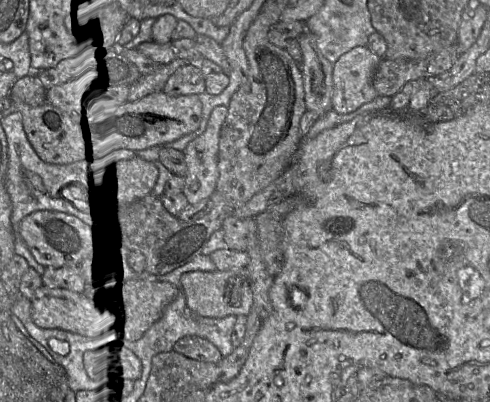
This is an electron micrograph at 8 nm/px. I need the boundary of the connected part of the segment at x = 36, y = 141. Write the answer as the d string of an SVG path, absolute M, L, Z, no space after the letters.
M13 101L13 108L21 114L27 139L42 161L49 164L69 164L92 150L90 138L81 121L72 119L58 106L47 101L36 107L22 101Z

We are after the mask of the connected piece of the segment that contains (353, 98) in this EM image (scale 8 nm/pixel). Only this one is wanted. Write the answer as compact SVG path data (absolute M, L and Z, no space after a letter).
M357 46L333 65L332 109L339 114L356 111L379 96L373 85L381 57L368 47Z

